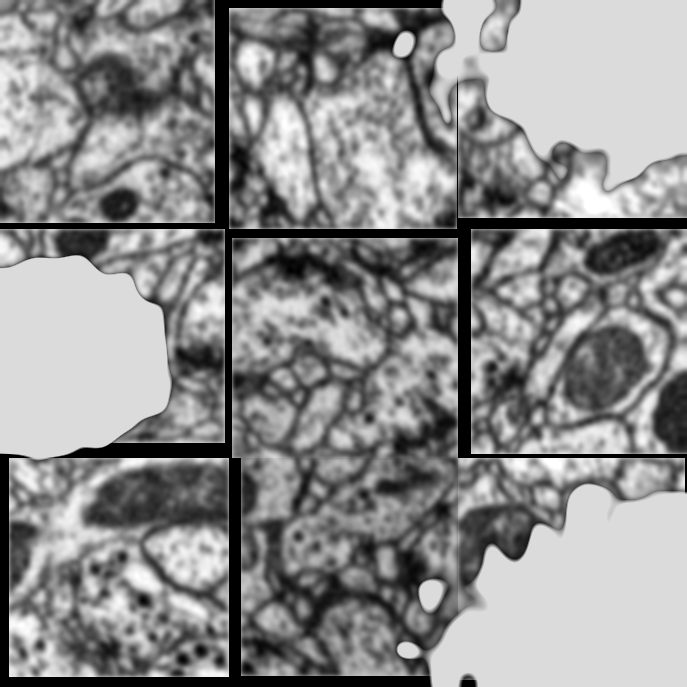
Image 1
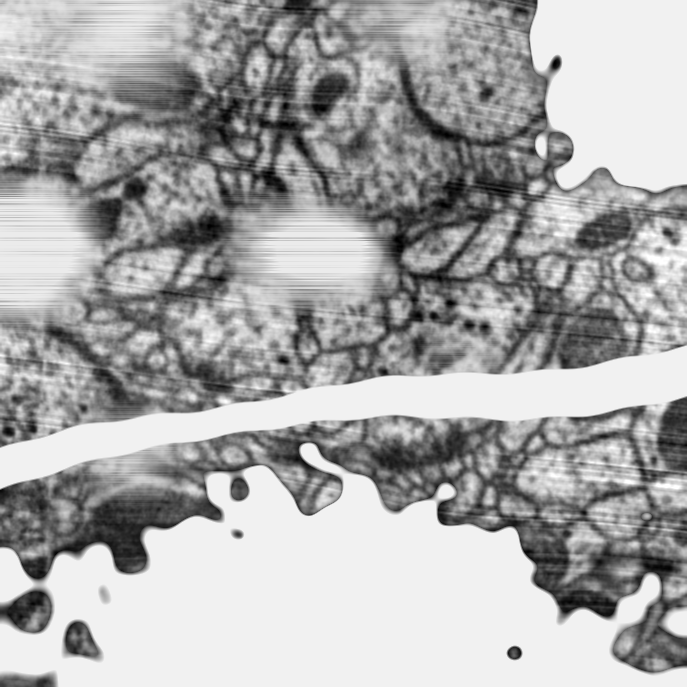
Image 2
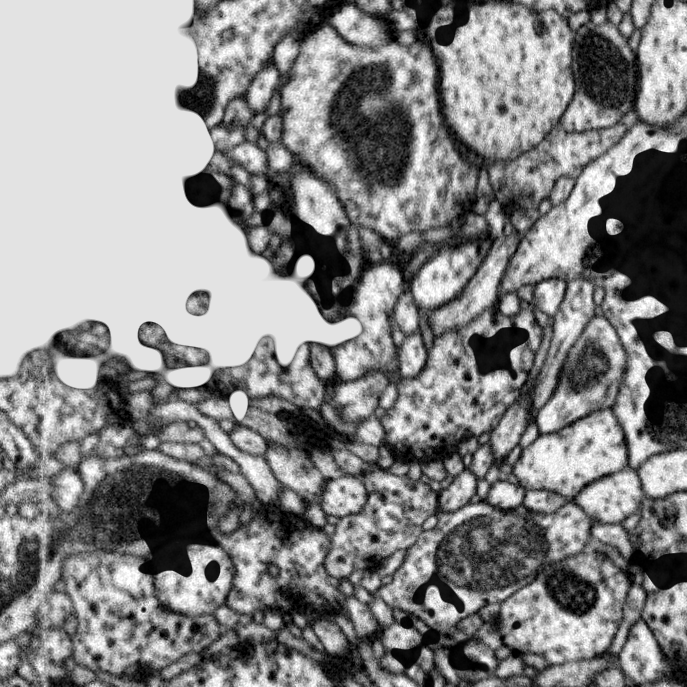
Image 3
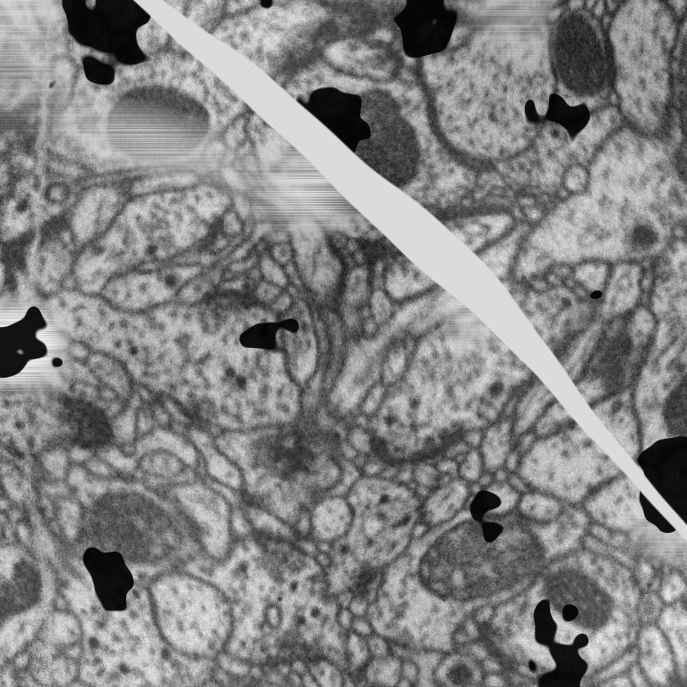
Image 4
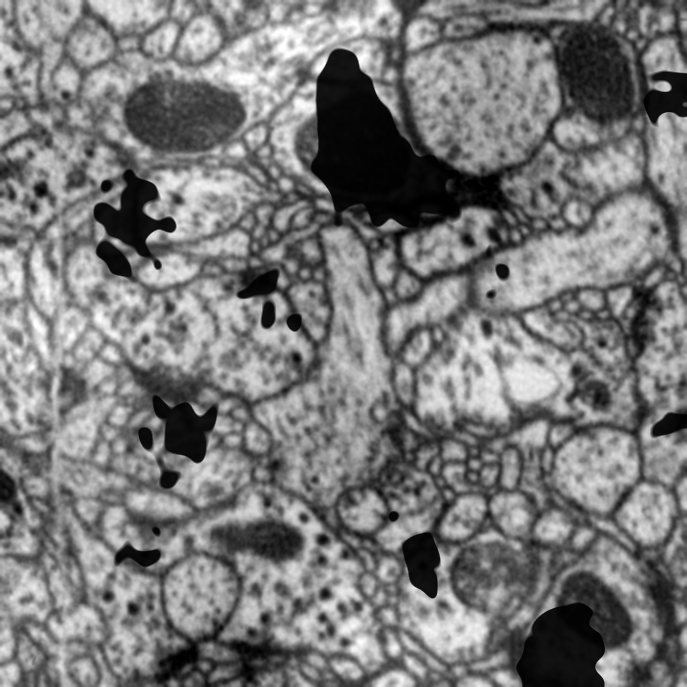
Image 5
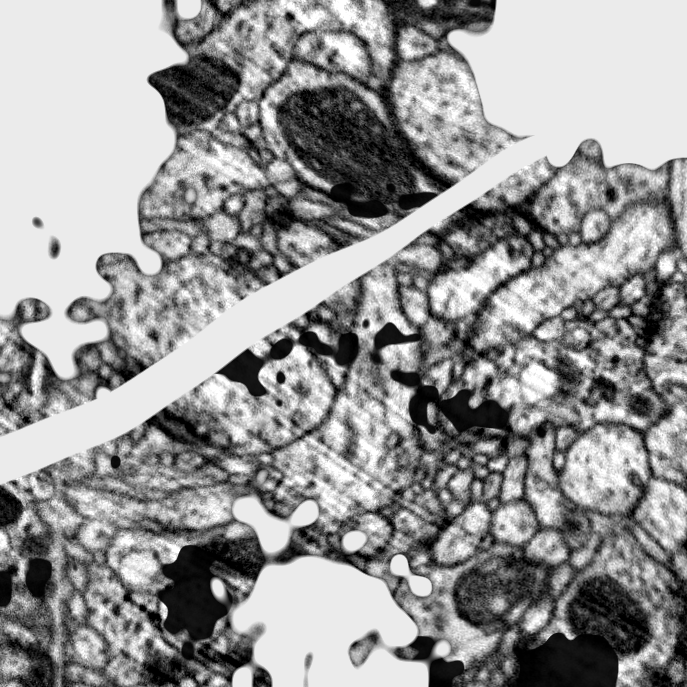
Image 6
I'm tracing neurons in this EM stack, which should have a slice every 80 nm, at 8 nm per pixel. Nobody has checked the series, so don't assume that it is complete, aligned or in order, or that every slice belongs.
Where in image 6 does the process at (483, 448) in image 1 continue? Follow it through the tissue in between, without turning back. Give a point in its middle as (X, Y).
(459, 540)

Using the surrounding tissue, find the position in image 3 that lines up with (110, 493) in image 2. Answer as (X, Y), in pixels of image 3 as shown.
(107, 466)

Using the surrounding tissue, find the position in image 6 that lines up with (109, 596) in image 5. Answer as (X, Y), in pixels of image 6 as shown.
(104, 613)

